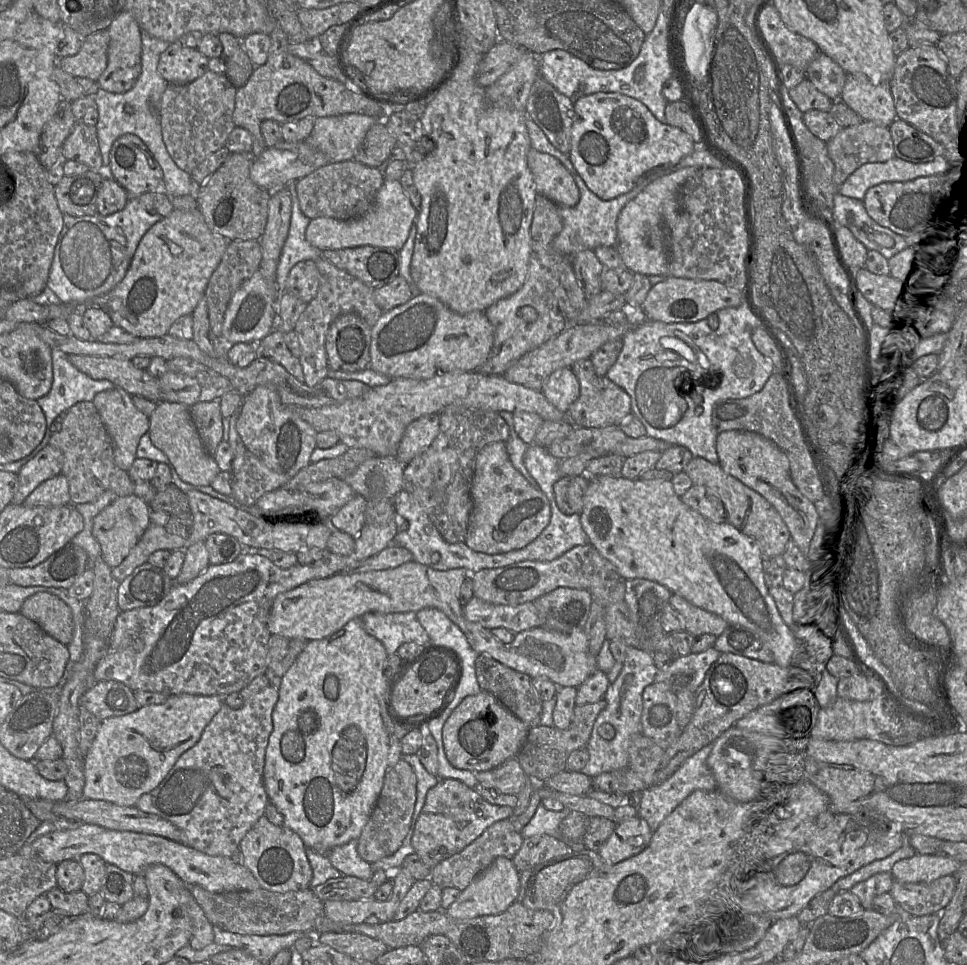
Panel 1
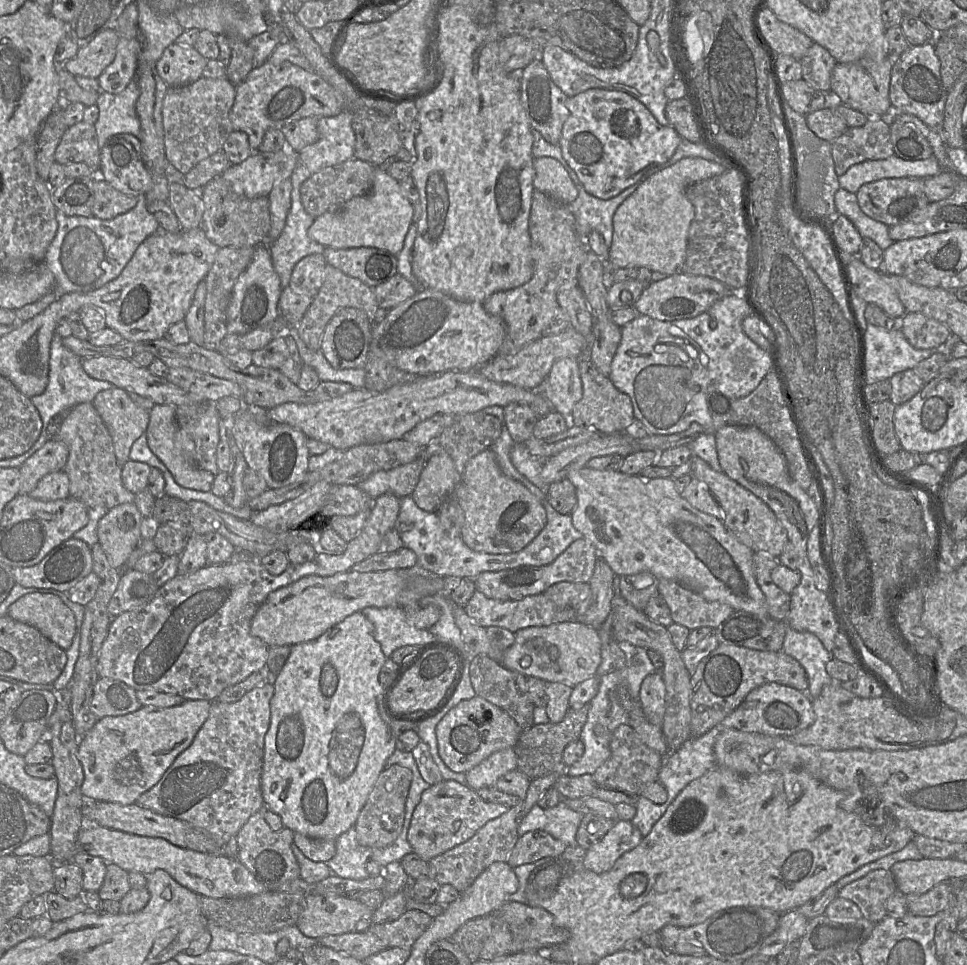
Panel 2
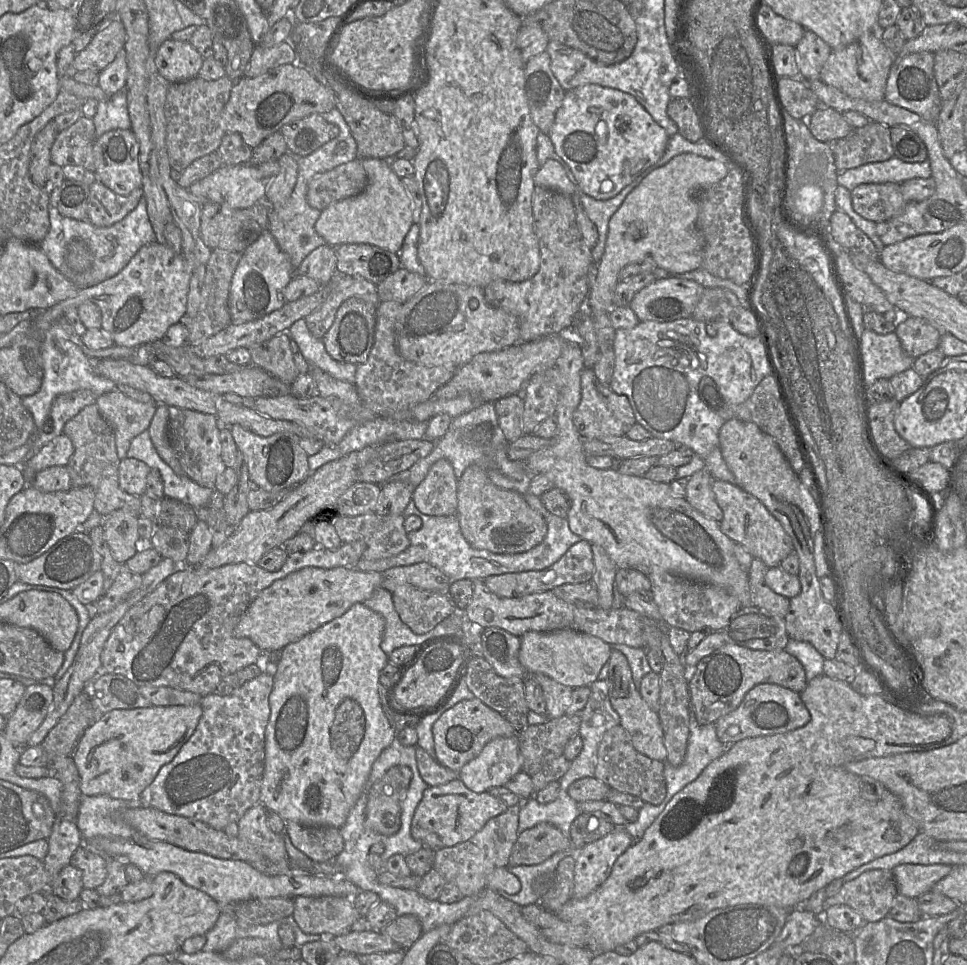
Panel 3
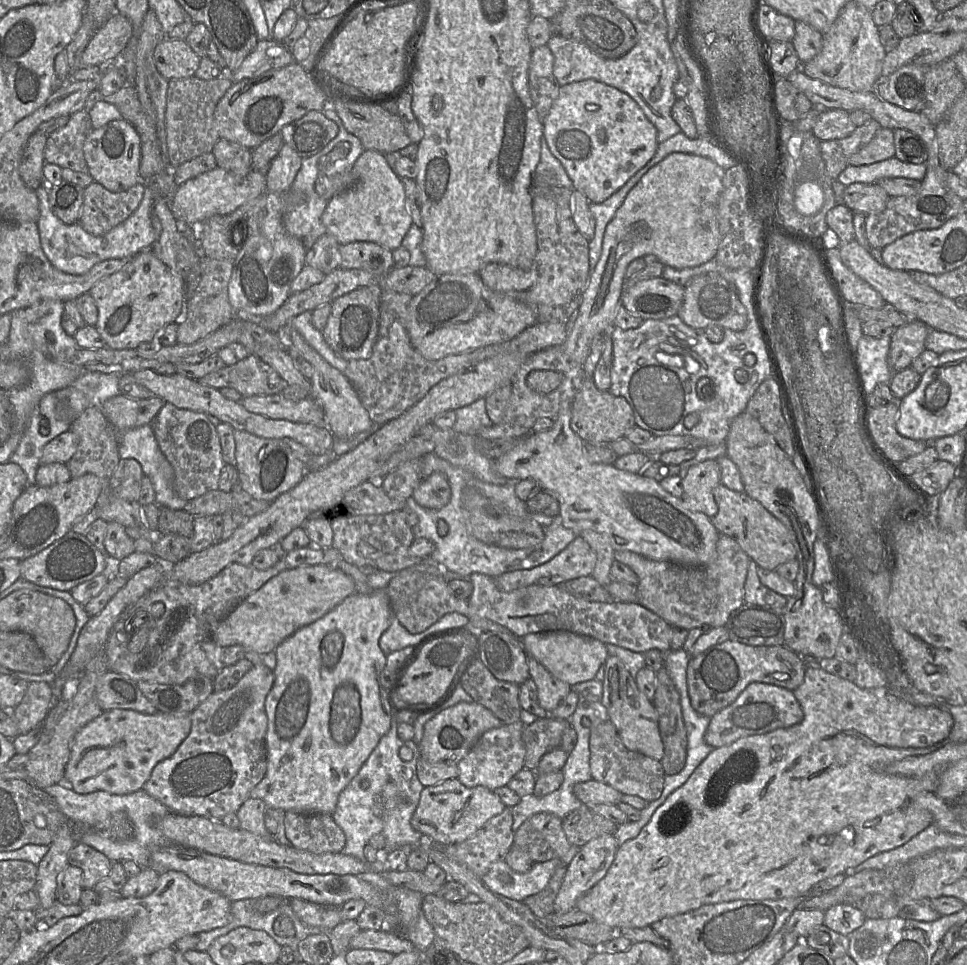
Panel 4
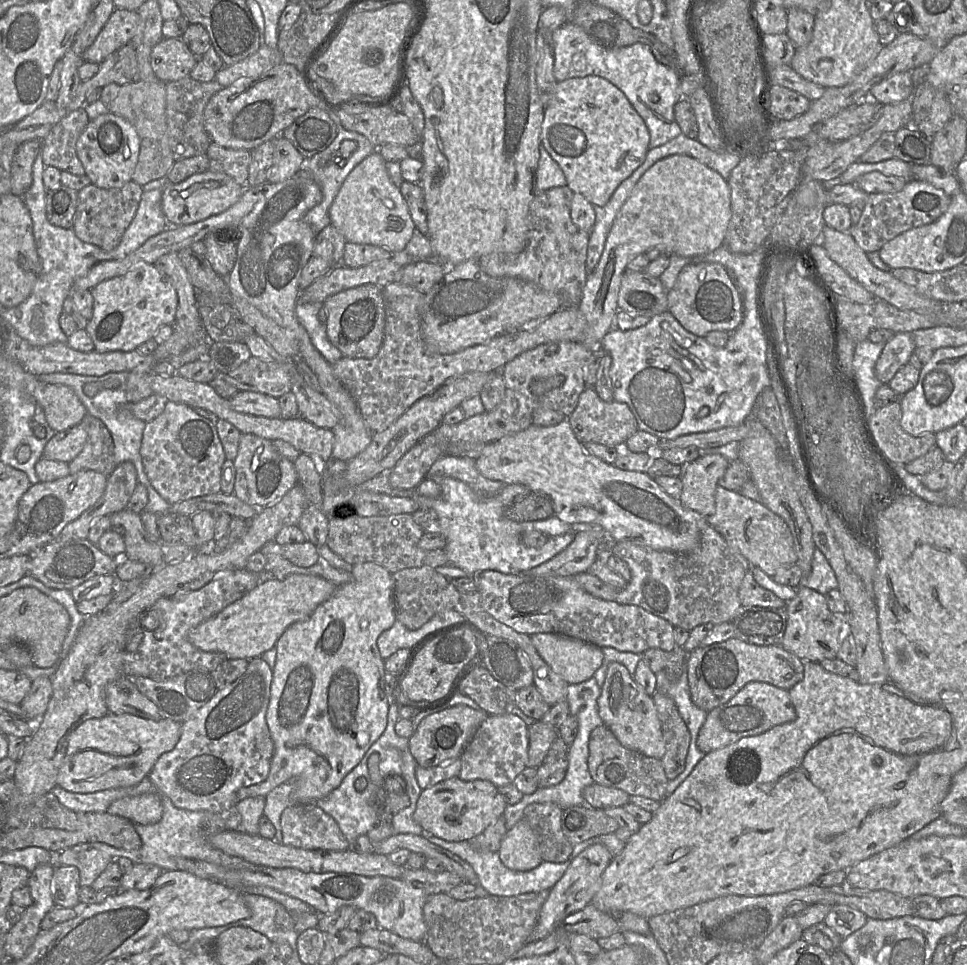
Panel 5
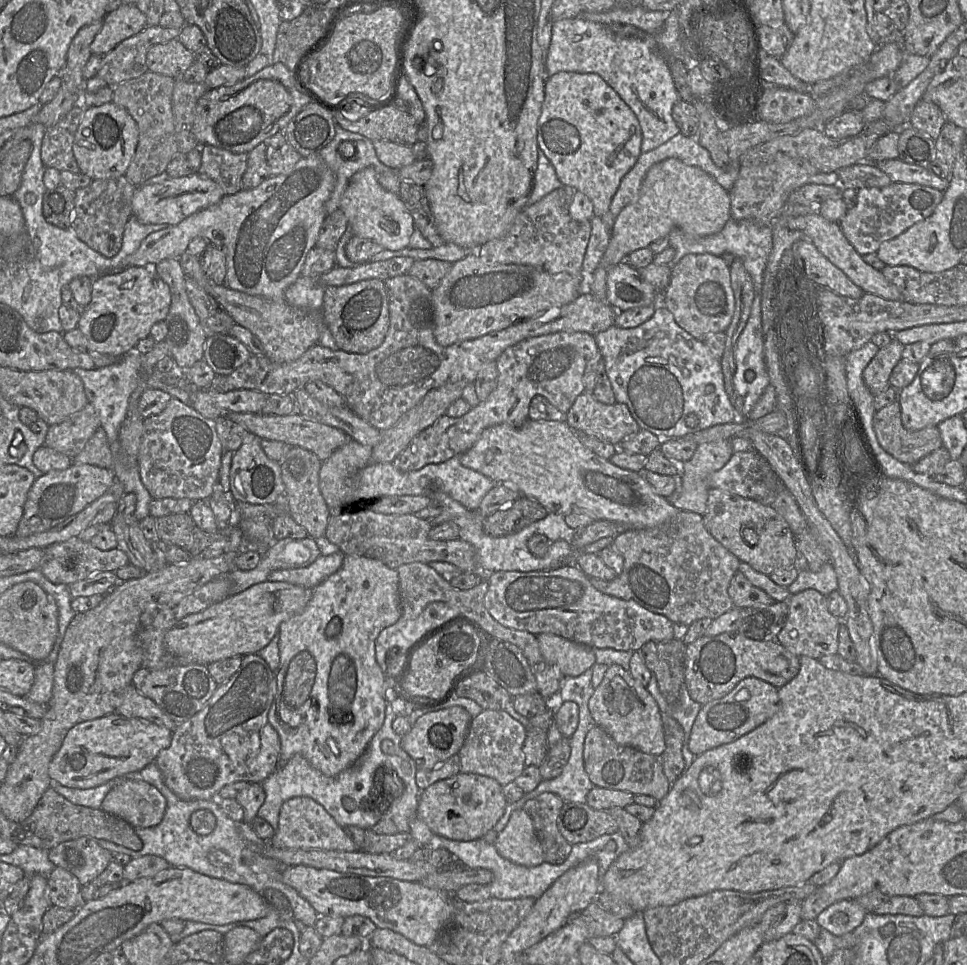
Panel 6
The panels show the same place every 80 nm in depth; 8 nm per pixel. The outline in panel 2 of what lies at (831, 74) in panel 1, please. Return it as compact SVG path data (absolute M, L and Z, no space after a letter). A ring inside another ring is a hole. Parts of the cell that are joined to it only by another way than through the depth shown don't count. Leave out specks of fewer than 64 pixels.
M813 43L800 59L800 64L803 80L816 90L830 93L831 74L837 62L828 50Z

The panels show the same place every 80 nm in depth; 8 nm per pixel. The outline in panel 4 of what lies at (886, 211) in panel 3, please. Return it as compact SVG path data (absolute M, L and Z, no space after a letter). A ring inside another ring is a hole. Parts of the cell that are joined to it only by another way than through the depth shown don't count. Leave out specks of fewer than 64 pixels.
M853 183L845 188L844 205L853 212L865 215L886 208L890 196L878 183Z

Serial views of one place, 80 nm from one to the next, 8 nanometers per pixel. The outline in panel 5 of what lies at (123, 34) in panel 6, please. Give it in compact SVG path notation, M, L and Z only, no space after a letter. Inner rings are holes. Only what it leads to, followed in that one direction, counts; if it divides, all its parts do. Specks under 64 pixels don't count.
M115 8L94 42L82 54L83 61L100 64L132 41L139 24L137 11Z

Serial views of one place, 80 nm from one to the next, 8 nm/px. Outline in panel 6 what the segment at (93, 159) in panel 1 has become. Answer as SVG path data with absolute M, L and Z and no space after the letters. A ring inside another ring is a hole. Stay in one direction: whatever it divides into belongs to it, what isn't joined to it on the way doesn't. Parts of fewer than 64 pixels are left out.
M74 106L56 125L45 129L41 147L41 160L45 168L81 173L73 154L73 142L84 111L85 108Z

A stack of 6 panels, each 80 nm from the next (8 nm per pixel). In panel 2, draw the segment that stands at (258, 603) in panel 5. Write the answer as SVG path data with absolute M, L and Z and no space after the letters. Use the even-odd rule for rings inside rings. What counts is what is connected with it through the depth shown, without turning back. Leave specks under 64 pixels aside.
M416 568L378 572L349 570L332 576L305 576L271 592L251 621L251 634L268 646L293 646L316 640L349 615L367 607L417 606L420 599L436 594L450 598L462 578L442 577Z

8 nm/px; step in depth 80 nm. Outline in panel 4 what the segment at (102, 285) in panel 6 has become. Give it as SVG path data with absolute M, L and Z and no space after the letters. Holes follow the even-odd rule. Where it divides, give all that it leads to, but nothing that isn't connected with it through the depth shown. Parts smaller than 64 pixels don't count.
M151 249L139 252L118 272L101 279L89 291L98 308L98 330L106 347L112 349L136 349L143 342L156 341L163 328L173 322L179 322L185 314L186 286L185 278L171 271Z

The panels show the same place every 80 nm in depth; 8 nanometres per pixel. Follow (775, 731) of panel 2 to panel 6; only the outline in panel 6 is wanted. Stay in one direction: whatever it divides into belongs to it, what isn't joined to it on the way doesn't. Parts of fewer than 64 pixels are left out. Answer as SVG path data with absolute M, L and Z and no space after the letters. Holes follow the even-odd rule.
M755 677L741 680L727 695L702 705L693 724L687 745L696 756L731 743L754 730L780 709L778 688Z

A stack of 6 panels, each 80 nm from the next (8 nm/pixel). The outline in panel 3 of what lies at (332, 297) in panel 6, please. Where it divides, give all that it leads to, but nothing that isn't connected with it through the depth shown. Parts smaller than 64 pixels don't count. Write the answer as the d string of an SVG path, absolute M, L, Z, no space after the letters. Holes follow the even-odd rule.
M357 297L344 301L335 316L334 322L323 337L328 354L341 363L361 364L369 357L374 344L377 307Z

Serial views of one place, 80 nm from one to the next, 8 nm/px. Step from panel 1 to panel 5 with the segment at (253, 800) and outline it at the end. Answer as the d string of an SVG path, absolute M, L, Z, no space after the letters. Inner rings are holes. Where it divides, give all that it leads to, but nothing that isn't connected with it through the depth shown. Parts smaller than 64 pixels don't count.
M261 656L251 658L245 672L223 688L217 688L212 698L182 722L176 746L163 753L148 777L172 803L182 809L221 813L236 806L237 792L243 787L263 782L269 775L274 743L266 721L273 669Z

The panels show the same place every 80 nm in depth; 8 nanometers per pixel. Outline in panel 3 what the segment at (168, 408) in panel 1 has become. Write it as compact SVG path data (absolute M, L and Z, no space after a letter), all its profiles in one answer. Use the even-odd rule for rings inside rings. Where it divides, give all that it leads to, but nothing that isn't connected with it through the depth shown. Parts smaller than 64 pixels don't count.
M158 404L149 428L152 443L160 457L178 475L185 475L179 457L171 445L169 438L169 406Z

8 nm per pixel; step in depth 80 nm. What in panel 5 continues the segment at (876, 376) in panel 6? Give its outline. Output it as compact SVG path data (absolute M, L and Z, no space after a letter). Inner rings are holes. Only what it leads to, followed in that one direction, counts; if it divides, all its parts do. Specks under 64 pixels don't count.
M897 333L886 343L875 366L875 374L883 385L888 385L896 373L909 363L915 349L912 333Z

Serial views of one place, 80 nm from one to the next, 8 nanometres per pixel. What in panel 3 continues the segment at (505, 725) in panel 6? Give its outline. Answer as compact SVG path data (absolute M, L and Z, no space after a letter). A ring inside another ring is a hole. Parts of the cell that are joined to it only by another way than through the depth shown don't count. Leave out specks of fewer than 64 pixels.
M518 735L489 741L482 751L458 772L458 779L476 793L504 786L521 771Z

